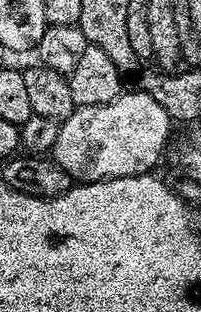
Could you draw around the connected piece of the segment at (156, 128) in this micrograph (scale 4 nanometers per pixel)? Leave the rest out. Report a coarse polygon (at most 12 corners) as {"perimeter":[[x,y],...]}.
{"perimeter":[[122,92],[79,105],[51,150],[74,182],[152,174],[169,113]]}

